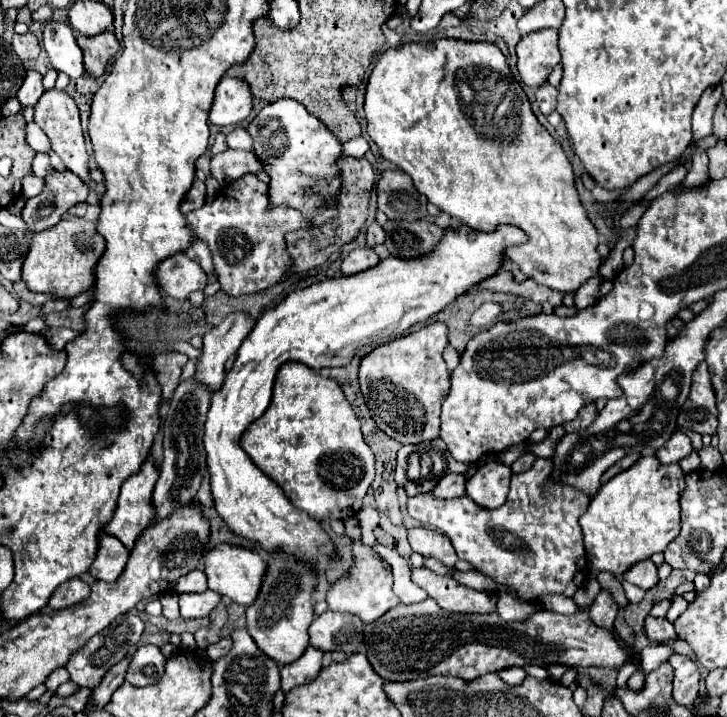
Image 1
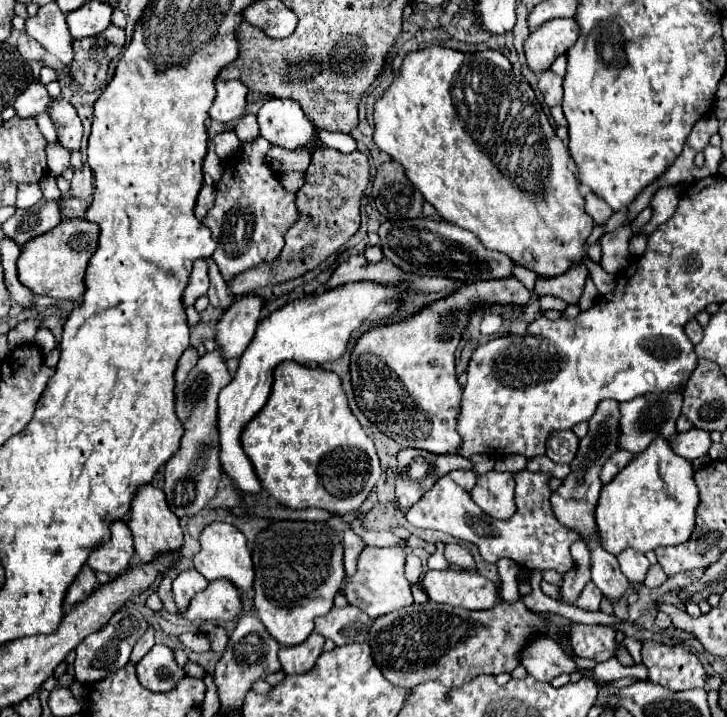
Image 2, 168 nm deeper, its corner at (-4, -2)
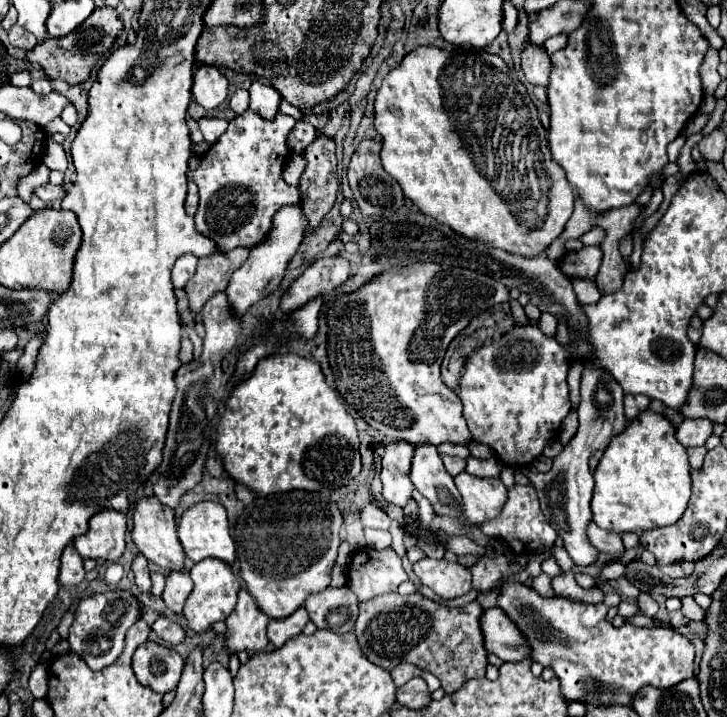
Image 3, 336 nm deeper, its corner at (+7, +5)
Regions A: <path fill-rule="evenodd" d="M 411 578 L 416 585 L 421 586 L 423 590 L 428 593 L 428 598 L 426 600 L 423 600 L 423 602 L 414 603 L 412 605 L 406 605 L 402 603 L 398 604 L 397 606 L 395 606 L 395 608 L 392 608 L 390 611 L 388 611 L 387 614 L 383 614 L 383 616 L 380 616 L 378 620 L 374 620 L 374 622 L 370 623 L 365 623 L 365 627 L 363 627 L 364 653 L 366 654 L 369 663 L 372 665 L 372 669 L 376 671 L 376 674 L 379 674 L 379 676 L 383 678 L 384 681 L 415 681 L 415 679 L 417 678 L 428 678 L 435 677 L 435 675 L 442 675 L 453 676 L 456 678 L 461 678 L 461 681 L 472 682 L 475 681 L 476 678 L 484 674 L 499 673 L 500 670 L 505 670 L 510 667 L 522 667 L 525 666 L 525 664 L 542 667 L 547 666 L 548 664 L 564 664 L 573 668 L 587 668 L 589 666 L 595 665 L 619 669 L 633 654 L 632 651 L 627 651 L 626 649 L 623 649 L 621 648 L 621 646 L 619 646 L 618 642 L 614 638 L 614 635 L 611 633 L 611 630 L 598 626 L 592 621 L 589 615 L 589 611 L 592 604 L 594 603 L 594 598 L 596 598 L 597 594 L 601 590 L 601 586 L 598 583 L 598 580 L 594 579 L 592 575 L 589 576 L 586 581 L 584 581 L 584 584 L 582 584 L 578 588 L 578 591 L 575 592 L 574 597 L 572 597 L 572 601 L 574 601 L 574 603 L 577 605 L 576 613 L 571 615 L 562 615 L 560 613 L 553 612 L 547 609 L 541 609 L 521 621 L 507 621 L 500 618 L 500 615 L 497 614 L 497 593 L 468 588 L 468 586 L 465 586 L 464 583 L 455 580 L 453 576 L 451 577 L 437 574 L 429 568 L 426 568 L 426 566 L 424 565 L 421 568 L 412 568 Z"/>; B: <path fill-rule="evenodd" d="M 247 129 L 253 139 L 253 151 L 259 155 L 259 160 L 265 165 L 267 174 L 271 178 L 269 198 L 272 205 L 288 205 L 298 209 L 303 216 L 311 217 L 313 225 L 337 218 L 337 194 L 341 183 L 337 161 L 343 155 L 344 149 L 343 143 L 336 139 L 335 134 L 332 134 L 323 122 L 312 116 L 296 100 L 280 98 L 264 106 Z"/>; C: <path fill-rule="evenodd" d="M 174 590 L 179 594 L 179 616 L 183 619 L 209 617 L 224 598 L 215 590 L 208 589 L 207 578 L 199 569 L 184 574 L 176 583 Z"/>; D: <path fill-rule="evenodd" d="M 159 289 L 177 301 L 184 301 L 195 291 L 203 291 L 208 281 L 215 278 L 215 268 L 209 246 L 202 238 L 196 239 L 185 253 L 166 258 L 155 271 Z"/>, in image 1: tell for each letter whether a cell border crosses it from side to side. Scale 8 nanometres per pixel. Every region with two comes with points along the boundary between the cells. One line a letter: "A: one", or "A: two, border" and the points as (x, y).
A: two, border (428, 597), (431, 597), (447, 611), (463, 613), (496, 612)
B: one
C: two, border (207, 589), (200, 592), (181, 593), (179, 595)
D: two, border (184, 253), (193, 259), (210, 278)

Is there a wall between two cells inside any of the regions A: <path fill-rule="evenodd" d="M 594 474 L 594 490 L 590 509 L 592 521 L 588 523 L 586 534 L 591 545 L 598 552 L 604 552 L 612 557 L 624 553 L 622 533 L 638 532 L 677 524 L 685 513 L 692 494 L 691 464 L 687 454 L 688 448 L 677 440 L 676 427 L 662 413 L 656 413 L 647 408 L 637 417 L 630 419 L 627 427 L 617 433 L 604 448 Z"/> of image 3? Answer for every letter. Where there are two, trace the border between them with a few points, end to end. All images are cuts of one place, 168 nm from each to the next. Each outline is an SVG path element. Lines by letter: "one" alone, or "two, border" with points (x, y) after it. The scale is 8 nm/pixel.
A: two, border (592, 521), (598, 526), (620, 534)

